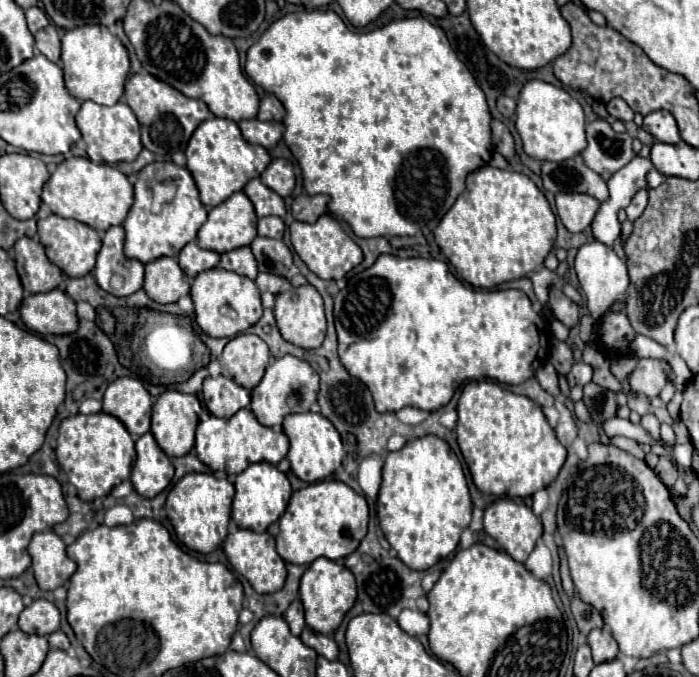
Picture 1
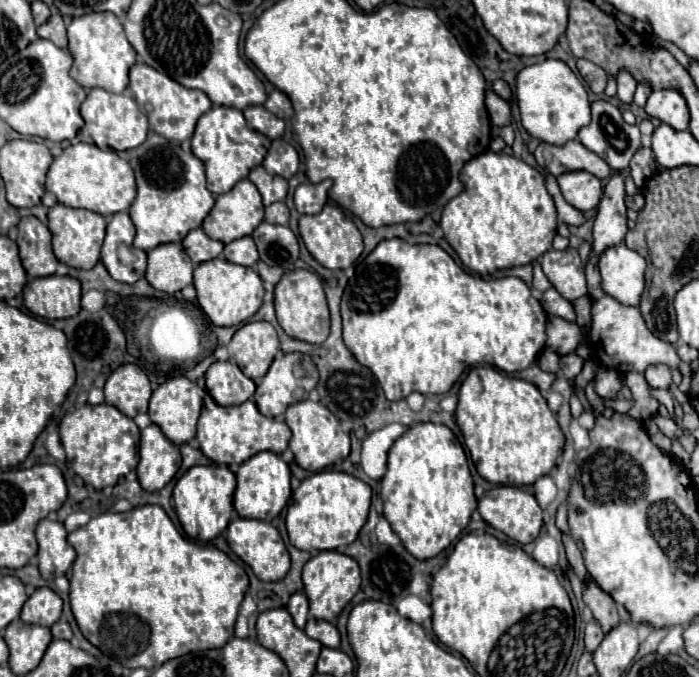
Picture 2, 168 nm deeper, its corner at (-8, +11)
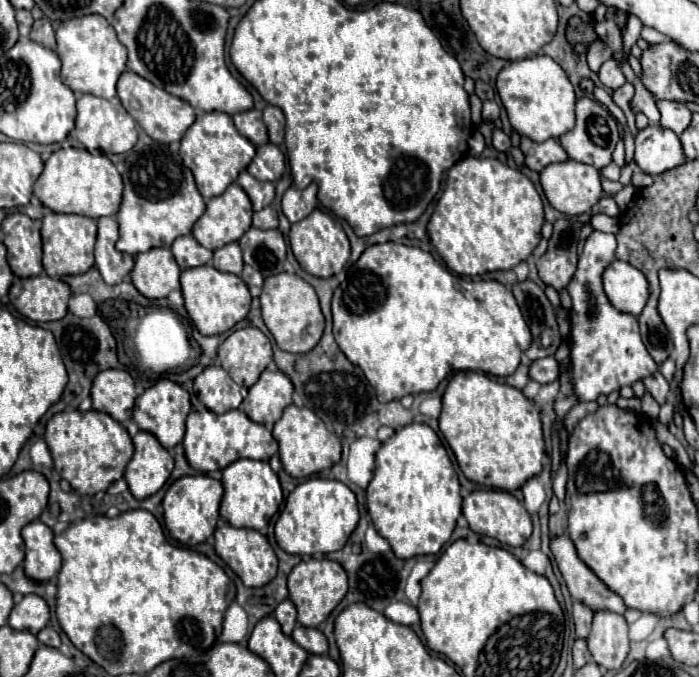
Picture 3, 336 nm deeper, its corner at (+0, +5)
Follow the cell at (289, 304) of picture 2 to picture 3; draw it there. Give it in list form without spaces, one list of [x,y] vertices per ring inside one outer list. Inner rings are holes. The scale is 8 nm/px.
[[[282,272],[276,276],[268,276],[262,286],[260,304],[262,304],[264,324],[272,332],[280,350],[298,354],[298,352],[310,352],[318,344],[324,332],[324,316],[314,288],[298,274]]]

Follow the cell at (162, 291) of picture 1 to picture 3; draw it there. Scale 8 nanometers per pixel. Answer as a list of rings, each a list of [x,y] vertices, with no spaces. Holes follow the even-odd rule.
[[[152,248],[136,254],[132,284],[146,298],[166,298],[172,290],[180,290],[180,268],[168,248]]]

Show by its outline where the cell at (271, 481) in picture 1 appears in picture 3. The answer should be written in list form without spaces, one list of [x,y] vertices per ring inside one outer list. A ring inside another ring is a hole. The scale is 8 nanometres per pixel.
[[[240,458],[224,468],[222,484],[224,484],[224,498],[220,504],[220,516],[230,526],[246,526],[262,530],[270,522],[270,518],[280,510],[280,504],[284,500],[278,476],[268,462]]]

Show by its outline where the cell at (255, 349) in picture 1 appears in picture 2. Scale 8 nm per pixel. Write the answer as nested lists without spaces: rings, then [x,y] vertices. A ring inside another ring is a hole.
[[[248,322],[232,336],[228,352],[248,378],[260,380],[278,352],[278,334],[268,322]]]

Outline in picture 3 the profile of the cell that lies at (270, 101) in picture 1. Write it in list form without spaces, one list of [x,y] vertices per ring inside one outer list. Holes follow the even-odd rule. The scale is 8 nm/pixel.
[[[266,106],[264,108],[264,122],[268,128],[268,136],[272,144],[282,144],[284,142],[284,128],[286,128],[286,118],[280,108],[276,106]]]

